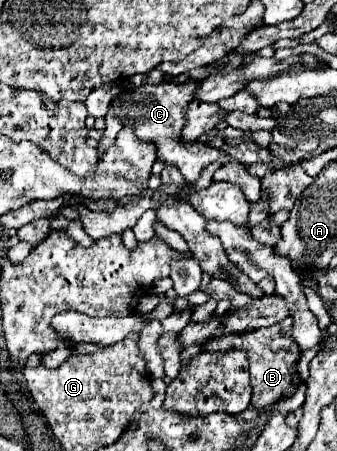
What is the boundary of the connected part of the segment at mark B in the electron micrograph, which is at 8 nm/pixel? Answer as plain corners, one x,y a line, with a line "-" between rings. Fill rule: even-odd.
288,316
284,322
268,326
268,328
258,328
252,332
236,332
236,334
222,334
214,336
208,342
202,344
202,352
228,352
228,350
242,350
248,354
250,362
250,380
252,380
252,406
254,408
268,408
274,402
282,398
290,398
294,394
294,384
296,384
296,374
294,366
300,358
300,346
292,338
292,324
294,320

